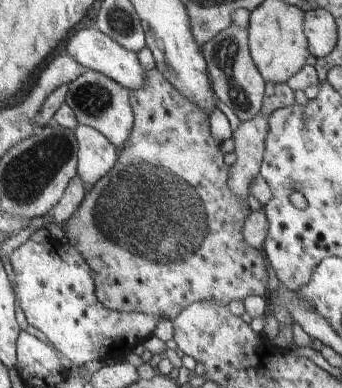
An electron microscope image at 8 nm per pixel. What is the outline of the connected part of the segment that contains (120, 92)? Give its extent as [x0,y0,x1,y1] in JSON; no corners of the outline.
[67,69,134,149]

